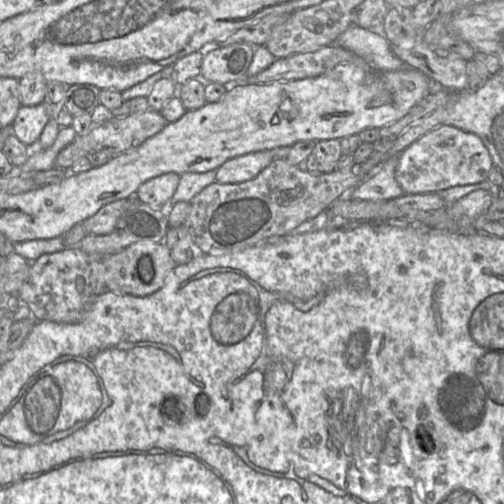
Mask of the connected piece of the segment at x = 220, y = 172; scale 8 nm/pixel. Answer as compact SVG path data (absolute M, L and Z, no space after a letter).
M265 150L231 158L216 169L216 181L241 183L251 180L277 157L277 150Z

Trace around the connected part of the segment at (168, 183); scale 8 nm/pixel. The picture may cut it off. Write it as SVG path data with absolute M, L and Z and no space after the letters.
M169 172L141 184L135 197L153 208L167 208L177 189L180 175Z

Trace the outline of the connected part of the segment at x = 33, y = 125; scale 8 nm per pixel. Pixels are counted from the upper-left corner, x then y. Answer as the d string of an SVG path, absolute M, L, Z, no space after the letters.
M48 103L35 106L21 105L12 123L12 133L29 148L38 147L38 140L47 122L54 117L54 109Z

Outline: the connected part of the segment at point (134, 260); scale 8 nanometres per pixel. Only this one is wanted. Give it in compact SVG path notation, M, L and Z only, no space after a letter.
M139 241L105 257L105 286L107 290L119 294L148 296L165 284L175 266L164 241Z

